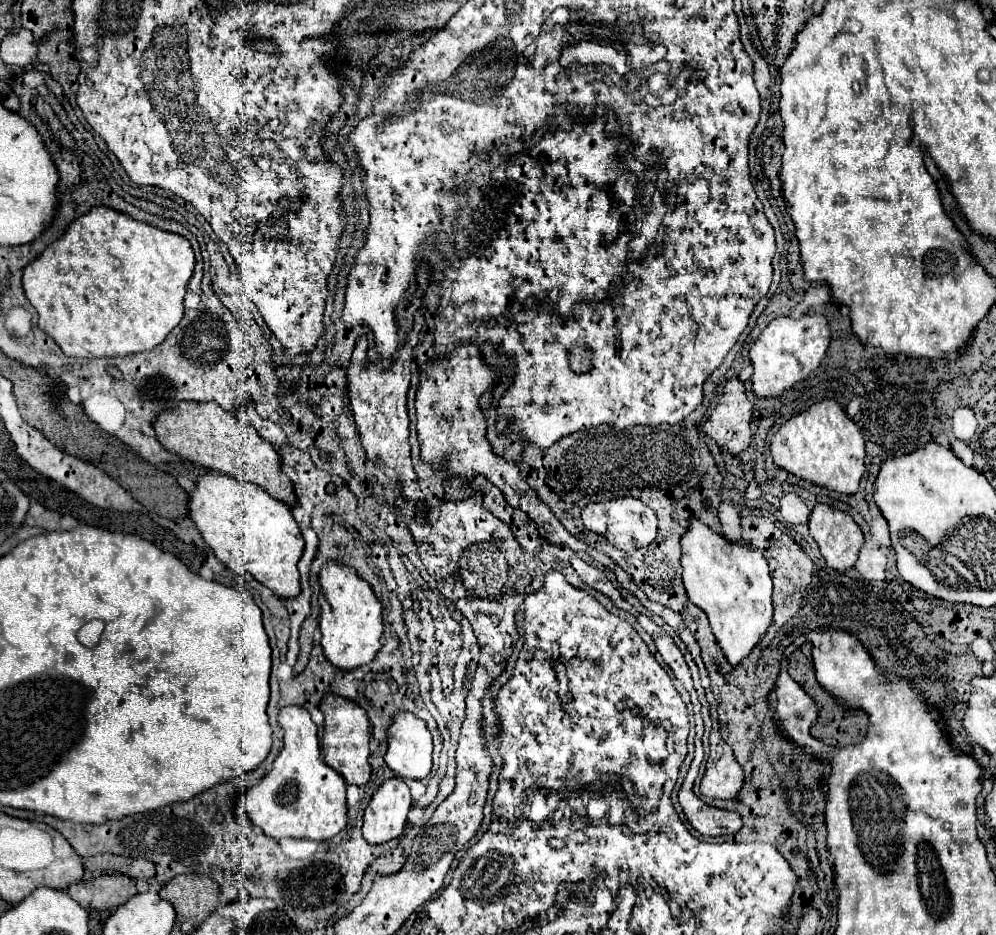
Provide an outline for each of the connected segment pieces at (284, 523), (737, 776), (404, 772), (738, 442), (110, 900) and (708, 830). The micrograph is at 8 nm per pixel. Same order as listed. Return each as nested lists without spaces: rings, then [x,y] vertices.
[[[208,471],[198,477],[194,491],[190,493],[188,517],[194,521],[218,561],[228,569],[238,571],[240,565],[278,597],[296,597],[300,593],[296,563],[302,555],[304,539],[292,509],[286,503],[280,503],[258,485]]]
[[[710,757],[706,761],[706,773],[700,781],[700,791],[710,799],[732,799],[744,783],[742,767],[736,759]]]
[[[398,711],[386,731],[386,765],[400,777],[424,779],[432,767],[432,735],[422,719]]]
[[[738,377],[724,385],[720,403],[704,423],[704,431],[732,455],[742,453],[750,445],[750,417],[752,403],[746,397],[746,387]]]
[[[118,873],[72,883],[68,887],[68,895],[76,899],[84,909],[116,909],[136,893],[136,879]]]
[[[694,759],[686,779],[682,783],[682,789],[678,793],[680,797],[680,805],[684,809],[686,819],[690,821],[690,825],[702,835],[702,837],[716,837],[716,835],[732,835],[736,831],[740,831],[742,827],[742,817],[736,811],[724,811],[724,809],[716,809],[706,805],[700,797],[694,795],[692,785],[696,779],[696,771],[700,767],[702,759]]]

